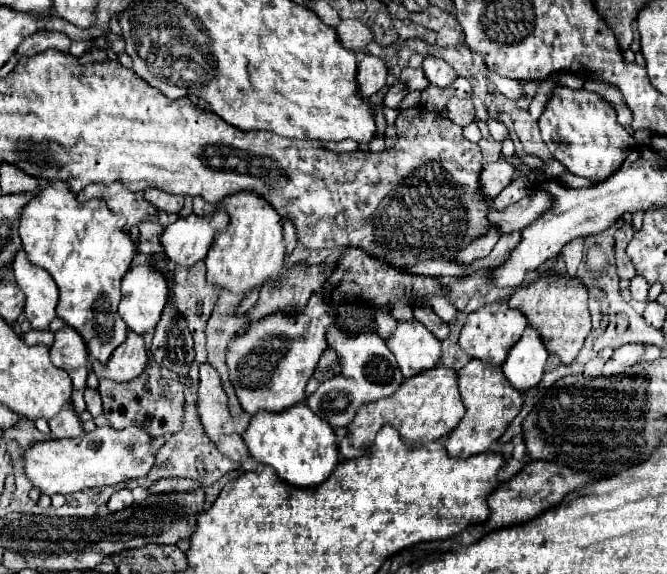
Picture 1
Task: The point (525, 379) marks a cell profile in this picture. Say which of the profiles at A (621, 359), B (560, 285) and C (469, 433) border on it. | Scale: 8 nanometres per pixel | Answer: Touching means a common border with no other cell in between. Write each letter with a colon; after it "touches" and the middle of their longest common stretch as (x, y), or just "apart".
A: apart
B: touches (540, 338)
C: touches (509, 383)

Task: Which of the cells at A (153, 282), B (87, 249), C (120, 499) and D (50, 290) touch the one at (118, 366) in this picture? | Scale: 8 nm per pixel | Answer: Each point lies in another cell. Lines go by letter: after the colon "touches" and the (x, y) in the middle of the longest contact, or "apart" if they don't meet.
A: touches (136, 333)
B: touches (111, 353)
C: apart
D: apart

